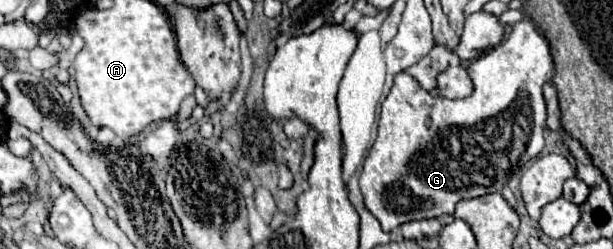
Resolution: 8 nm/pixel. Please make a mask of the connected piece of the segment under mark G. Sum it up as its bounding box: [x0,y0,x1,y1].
[360,17,554,233]

